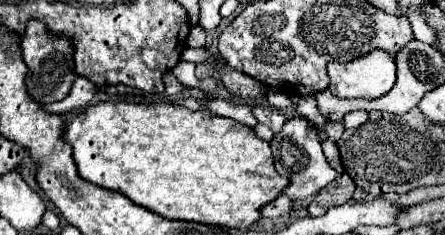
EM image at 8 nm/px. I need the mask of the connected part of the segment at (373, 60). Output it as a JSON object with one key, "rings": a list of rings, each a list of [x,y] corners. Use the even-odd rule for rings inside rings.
{"rings":[[[373,49],[349,63],[331,61],[327,73],[331,77],[329,91],[345,99],[375,99],[395,85],[395,61],[383,49]]]}

